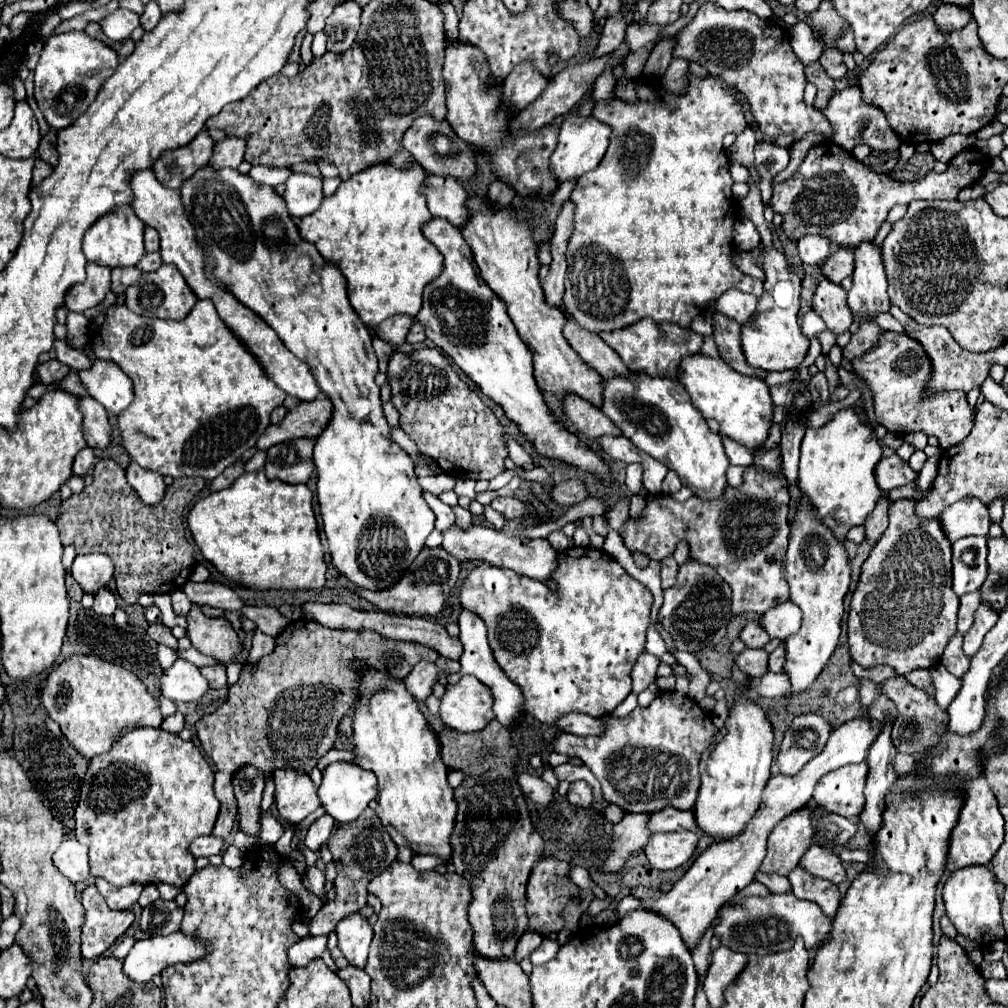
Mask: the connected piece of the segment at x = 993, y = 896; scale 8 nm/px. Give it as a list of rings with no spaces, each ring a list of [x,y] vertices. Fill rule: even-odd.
[[[968,866],[956,870],[944,884],[942,890],[946,914],[960,934],[974,940],[978,946],[988,946],[994,940],[1006,936],[1000,916],[1000,898],[996,892],[996,878],[988,866]]]

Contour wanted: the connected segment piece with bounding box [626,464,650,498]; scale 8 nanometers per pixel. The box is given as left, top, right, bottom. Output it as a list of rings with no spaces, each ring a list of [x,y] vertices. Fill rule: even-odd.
[[[630,464],[630,466],[628,466],[626,486],[628,486],[628,488],[630,488],[630,492],[632,492],[632,494],[636,494],[636,496],[646,498],[646,496],[650,494],[646,492],[646,490],[644,490],[644,486],[642,486],[642,468],[640,468],[640,464]]]

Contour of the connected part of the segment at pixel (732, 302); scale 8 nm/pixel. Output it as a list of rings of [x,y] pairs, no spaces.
[[[730,290],[716,300],[716,312],[722,312],[740,324],[746,324],[754,314],[756,304],[758,304],[756,296],[748,296],[746,292],[740,290]]]

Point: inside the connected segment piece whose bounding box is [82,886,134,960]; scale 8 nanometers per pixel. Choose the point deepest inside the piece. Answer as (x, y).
(102, 927)

